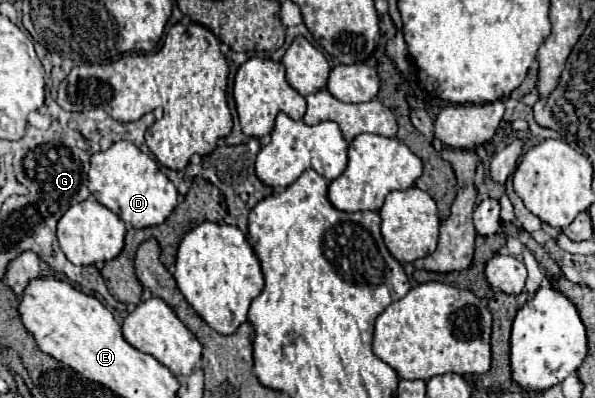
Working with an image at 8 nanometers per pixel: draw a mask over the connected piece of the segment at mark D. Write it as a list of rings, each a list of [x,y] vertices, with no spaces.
[[[117,141],[107,151],[97,151],[91,155],[89,169],[89,191],[91,195],[111,209],[127,227],[143,229],[165,223],[177,205],[177,189],[159,169],[155,159],[141,153],[131,141]]]

